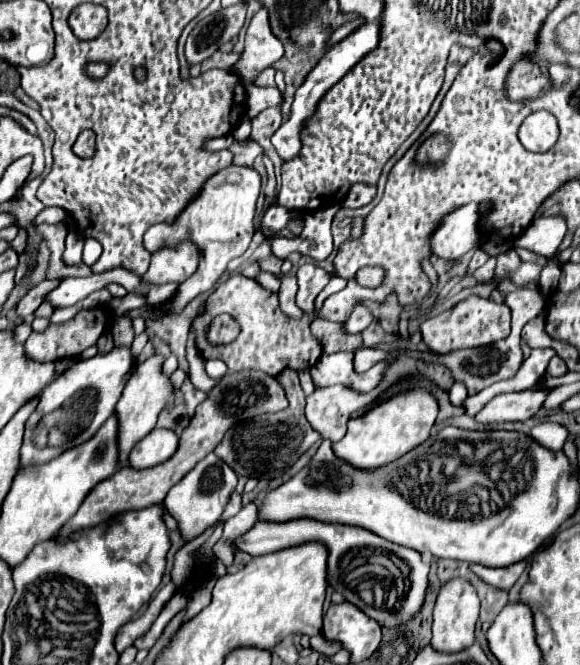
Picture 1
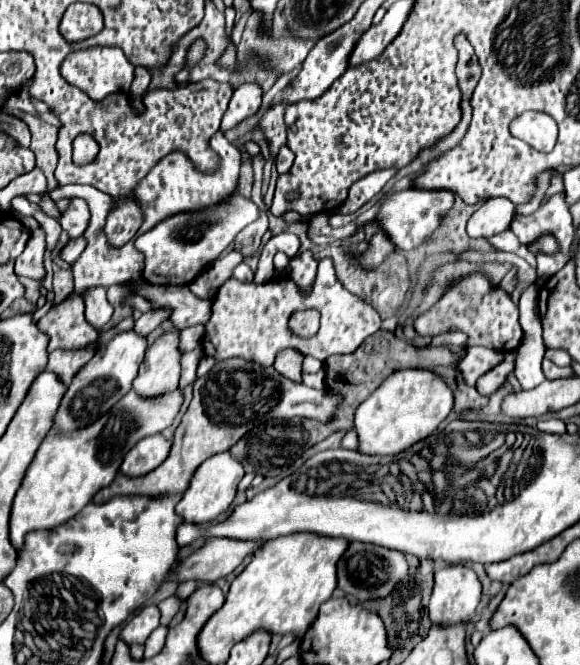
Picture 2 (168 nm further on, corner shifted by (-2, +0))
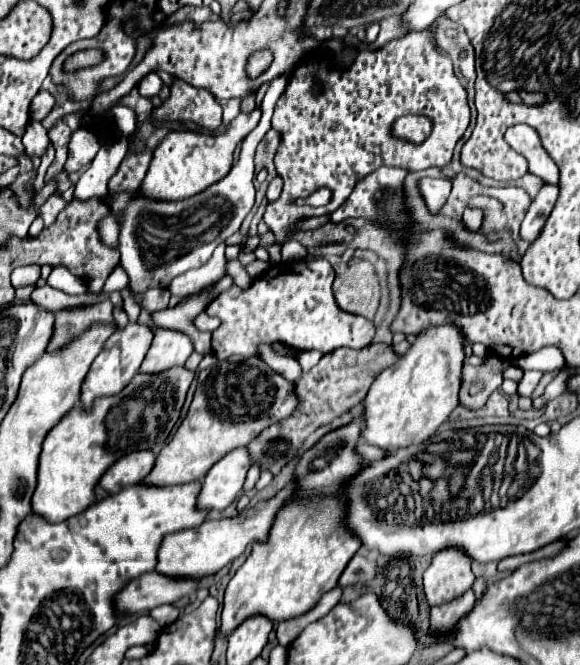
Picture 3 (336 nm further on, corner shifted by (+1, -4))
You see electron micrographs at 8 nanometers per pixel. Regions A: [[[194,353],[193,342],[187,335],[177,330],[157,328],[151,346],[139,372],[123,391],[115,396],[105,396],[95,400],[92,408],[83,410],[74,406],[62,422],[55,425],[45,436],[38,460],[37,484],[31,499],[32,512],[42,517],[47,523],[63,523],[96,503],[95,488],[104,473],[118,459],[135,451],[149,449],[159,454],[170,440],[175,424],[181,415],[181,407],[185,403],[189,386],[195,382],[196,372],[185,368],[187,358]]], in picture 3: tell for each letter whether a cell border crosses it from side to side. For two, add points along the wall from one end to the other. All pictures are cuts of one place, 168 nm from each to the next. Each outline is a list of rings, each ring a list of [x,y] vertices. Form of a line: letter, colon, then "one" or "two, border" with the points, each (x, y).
A: two, border (184, 366), (173, 366), (158, 373), (139, 372)

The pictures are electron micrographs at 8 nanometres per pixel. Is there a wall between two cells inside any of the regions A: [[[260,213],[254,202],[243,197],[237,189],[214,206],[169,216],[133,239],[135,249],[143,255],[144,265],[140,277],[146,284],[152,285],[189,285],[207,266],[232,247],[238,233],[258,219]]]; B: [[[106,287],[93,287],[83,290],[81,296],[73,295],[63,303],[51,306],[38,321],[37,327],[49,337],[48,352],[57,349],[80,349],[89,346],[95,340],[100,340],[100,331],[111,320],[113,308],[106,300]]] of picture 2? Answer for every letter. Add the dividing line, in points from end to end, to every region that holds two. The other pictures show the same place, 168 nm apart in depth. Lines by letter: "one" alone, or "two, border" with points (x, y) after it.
A: one
B: two, border (81, 296), (84, 305), (84, 317), (99, 331)

